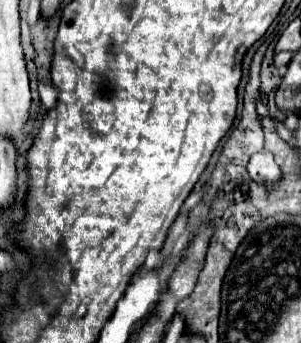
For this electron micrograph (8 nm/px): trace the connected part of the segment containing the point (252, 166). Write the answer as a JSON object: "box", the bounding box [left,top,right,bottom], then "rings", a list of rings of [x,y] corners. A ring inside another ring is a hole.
{"box":[247,151,281,187],"rings":[[[265,151],[251,157],[247,171],[249,171],[249,177],[257,185],[271,187],[271,185],[277,185],[279,179],[281,179],[281,169],[279,169],[275,157],[271,153],[265,153]]]}

